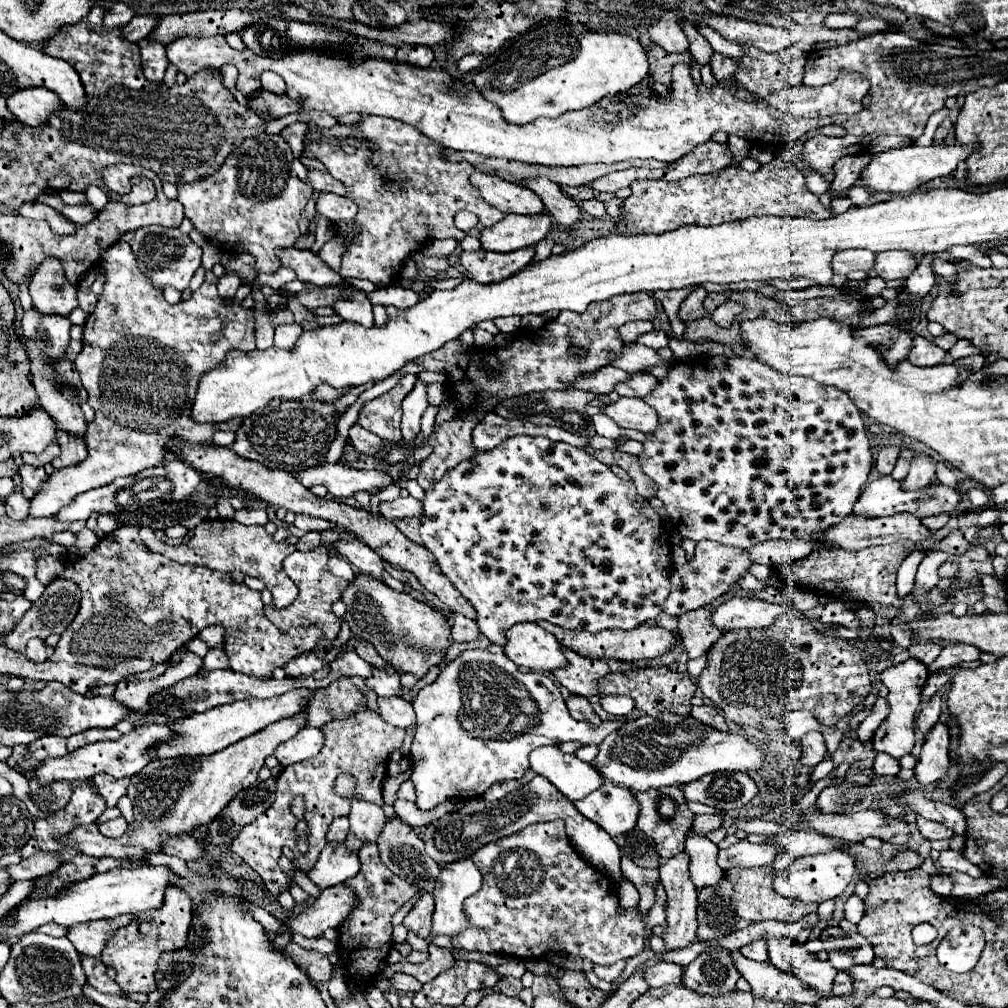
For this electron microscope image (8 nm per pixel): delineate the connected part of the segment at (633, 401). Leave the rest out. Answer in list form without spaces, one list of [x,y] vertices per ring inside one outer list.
[[[619,398],[603,408],[603,414],[609,416],[621,428],[633,428],[639,432],[653,432],[657,428],[657,412],[639,398]]]

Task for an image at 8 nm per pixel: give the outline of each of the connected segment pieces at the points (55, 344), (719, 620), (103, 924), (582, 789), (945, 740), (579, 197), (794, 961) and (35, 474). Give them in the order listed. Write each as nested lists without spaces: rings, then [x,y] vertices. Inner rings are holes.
[[[37,310],[23,312],[21,332],[25,338],[33,340],[41,352],[53,360],[65,356],[69,344],[71,320],[67,316],[41,316]]]
[[[735,596],[733,600],[723,602],[713,612],[713,622],[719,630],[765,628],[787,612],[789,612],[789,604],[771,604],[749,596]]]
[[[125,914],[113,920],[95,920],[95,922],[75,924],[67,930],[67,938],[73,942],[73,946],[81,956],[101,958],[101,950],[105,948],[105,942],[113,934],[113,930],[127,926],[131,920],[133,916]]]
[[[541,746],[531,754],[531,770],[547,778],[571,802],[583,800],[601,788],[601,774],[573,754],[559,752],[559,746]]]
[[[937,722],[923,744],[919,762],[913,768],[913,772],[921,786],[929,786],[941,780],[947,774],[947,770],[949,770],[949,730],[945,724]]]
[[[563,186],[561,188],[569,198],[573,198],[575,202],[583,202],[583,200],[589,200],[589,198],[595,198],[595,190],[591,186]]]
[[[767,936],[765,942],[769,950],[769,962],[773,966],[795,974],[799,980],[819,990],[825,998],[835,996],[831,992],[831,986],[837,970],[829,962],[823,962],[805,948],[799,948],[797,940],[791,936]]]
[[[23,464],[19,468],[19,474],[23,478],[23,484],[21,484],[21,492],[27,500],[33,500],[33,496],[37,494],[37,488],[41,488],[41,484],[49,478],[47,472],[43,468],[33,468],[33,466],[27,466]]]

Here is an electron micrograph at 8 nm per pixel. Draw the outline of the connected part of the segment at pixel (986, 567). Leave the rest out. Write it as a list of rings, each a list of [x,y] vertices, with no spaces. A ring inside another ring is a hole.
[[[971,546],[971,550],[963,556],[951,556],[941,568],[939,576],[941,578],[951,578],[959,580],[959,586],[971,584],[979,586],[979,576],[981,574],[991,574],[993,576],[993,564],[991,556],[983,546]]]

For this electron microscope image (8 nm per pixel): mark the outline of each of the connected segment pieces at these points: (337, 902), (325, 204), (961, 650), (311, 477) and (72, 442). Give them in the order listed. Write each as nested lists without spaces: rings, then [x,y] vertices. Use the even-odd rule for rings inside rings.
[[[337,884],[325,888],[321,896],[313,902],[313,906],[285,922],[285,926],[291,930],[291,934],[315,938],[321,936],[327,928],[341,926],[355,906],[357,896],[353,896],[353,890],[345,884]]]
[[[321,192],[317,196],[315,208],[321,216],[329,218],[331,222],[339,222],[339,220],[353,220],[353,216],[357,214],[357,206],[353,200],[349,200],[347,196],[337,196],[337,194],[329,194],[329,192]]]
[[[949,644],[941,650],[939,658],[929,664],[929,670],[941,670],[941,668],[951,668],[951,666],[957,666],[959,662],[965,662],[965,660],[979,660],[981,656],[981,650],[975,648],[975,646],[969,646],[969,644]]]
[[[319,464],[313,468],[305,468],[295,474],[295,478],[305,486],[311,488],[315,484],[323,484],[335,498],[349,498],[357,490],[383,490],[393,480],[385,472],[361,472],[343,464]]]
[[[57,432],[57,444],[61,446],[61,454],[51,462],[57,470],[65,466],[79,464],[81,460],[87,458],[87,448],[85,440],[77,440],[77,436],[69,436],[69,432]]]

